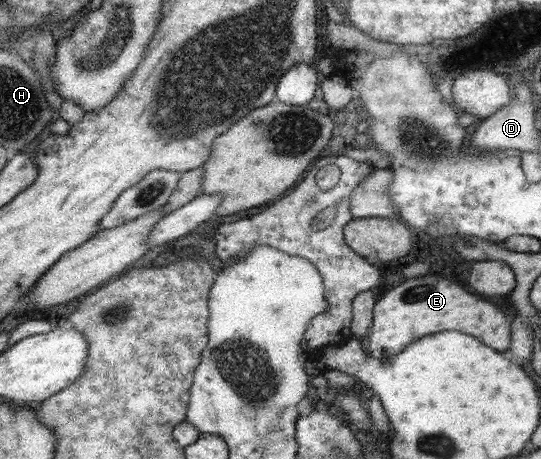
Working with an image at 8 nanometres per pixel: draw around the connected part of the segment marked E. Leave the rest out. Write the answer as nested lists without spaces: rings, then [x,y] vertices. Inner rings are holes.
[[[434,274],[418,276],[404,281],[378,298],[374,307],[373,325],[369,335],[369,353],[375,359],[387,361],[401,353],[409,343],[437,333],[457,331],[471,334],[491,349],[509,351],[511,333],[505,312],[489,301],[481,301],[467,293],[463,287],[449,283],[449,280],[435,279]]]

